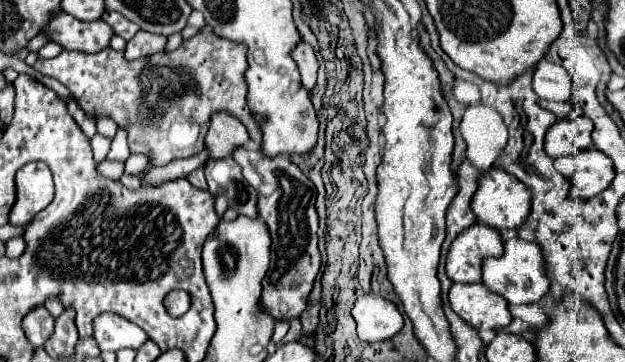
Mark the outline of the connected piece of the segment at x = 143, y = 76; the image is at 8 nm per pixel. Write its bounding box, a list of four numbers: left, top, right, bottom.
[33,32,262,166]

